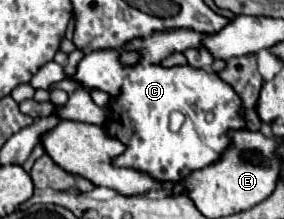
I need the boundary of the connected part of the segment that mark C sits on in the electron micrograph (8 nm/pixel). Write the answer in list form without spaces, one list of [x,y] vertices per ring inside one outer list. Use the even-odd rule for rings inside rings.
[[[188,64],[176,66],[176,68],[146,66],[146,68],[132,70],[132,74],[122,84],[122,94],[118,98],[112,98],[106,112],[108,112],[108,122],[106,122],[108,134],[118,136],[126,144],[126,152],[120,154],[114,160],[114,164],[144,170],[158,180],[174,180],[174,182],[180,178],[186,178],[192,170],[198,170],[216,162],[220,154],[230,146],[230,138],[226,132],[232,128],[234,130],[244,128],[238,94],[226,82],[222,82],[214,72],[194,70]],[[174,110],[180,110],[186,116],[186,122],[180,132],[168,130],[168,116]]]

